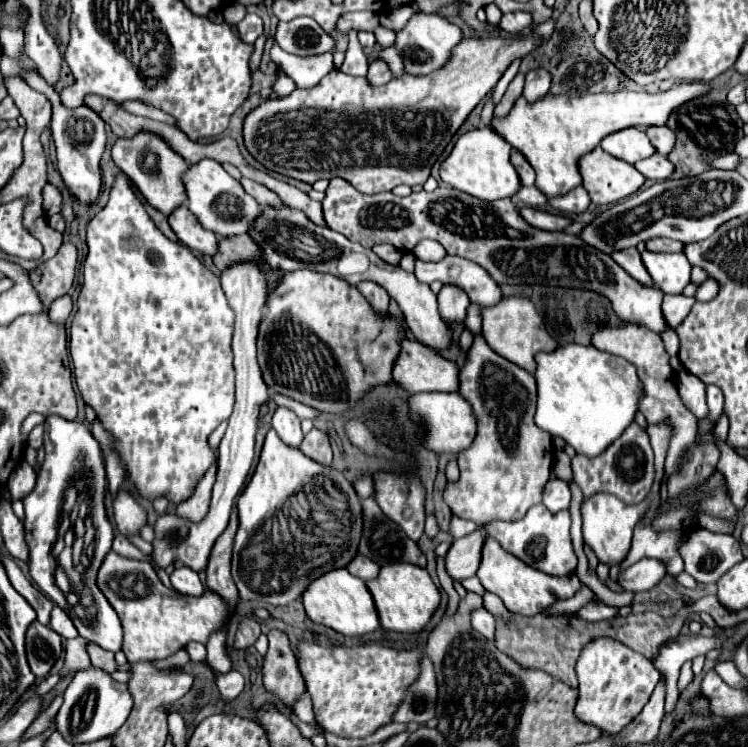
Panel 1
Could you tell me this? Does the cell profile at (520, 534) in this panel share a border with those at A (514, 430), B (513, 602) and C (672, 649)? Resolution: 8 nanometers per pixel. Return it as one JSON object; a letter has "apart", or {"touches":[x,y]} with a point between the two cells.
{"A":{"touches":[512,520]},"B":{"touches":[525,562]},"C":"apart"}

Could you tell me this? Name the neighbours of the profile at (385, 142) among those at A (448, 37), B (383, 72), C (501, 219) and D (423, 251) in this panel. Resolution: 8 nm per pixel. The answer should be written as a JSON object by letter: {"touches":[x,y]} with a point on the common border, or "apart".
{"A":{"touches":[434,70]},"B":{"touches":[378,85]},"C":{"touches":[368,193]},"D":"apart"}

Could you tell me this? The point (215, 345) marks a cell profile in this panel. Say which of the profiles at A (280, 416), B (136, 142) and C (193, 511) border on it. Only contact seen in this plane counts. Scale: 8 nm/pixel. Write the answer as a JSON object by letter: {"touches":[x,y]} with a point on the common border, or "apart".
{"A":"apart","B":{"touches":[126,176]},"C":{"touches":[195,486]}}

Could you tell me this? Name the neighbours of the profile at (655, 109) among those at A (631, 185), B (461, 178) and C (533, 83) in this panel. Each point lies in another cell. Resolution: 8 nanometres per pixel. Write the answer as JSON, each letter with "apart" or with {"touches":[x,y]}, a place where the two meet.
{"A":{"touches":[577,163]},"B":{"touches":[501,137]},"C":{"touches":[532,101]}}

